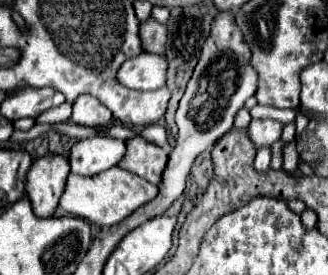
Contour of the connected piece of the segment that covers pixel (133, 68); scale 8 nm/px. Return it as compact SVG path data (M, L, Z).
M139 54L119 68L117 80L131 90L159 90L167 82L167 56Z

